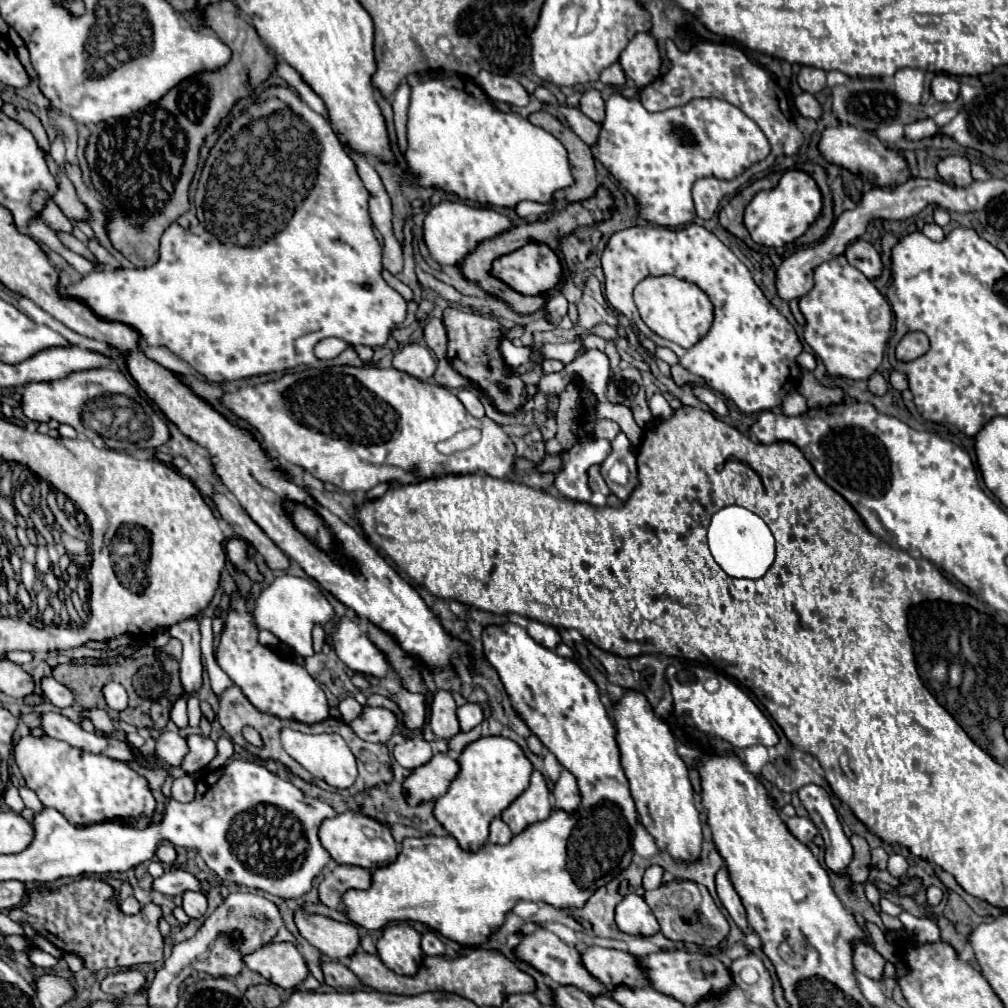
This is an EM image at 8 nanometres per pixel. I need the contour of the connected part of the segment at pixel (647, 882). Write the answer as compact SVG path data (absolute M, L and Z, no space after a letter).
M650 865L644 873L644 889L656 889L662 885L662 873L664 869L660 865Z

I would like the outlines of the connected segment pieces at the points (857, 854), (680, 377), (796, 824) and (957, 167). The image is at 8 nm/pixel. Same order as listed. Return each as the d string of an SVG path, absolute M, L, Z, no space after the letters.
M852 835L850 837L852 845L854 845L854 863L850 863L846 867L846 875L848 881L854 883L864 883L870 871L870 847L866 843L866 839L862 839L860 835Z
M674 365L674 367L672 367L672 379L674 379L676 385L680 385L680 387L682 387L686 381L688 381L688 383L696 383L696 377L694 377L692 373L688 373L688 371L686 371L684 367L680 367L680 365Z
M784 817L784 821L786 821L786 825L788 825L788 829L800 839L800 841L804 841L804 843L808 843L808 841L812 841L816 835L818 835L818 827L812 823L812 819L810 817Z
M950 155L950 157L942 159L938 163L938 173L946 183L956 185L956 187L968 187L968 183L972 183L970 163L958 155Z

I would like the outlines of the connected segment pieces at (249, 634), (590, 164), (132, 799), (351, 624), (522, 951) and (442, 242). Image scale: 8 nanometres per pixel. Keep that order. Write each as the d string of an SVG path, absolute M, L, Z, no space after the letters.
M242 599L232 601L232 611L226 619L226 631L220 639L216 661L220 669L244 691L248 701L260 711L302 723L320 723L328 717L326 695L308 675L308 671L296 663L282 661L276 653L258 643L258 631L252 627L252 615L244 607Z
M538 111L538 113L528 115L528 121L546 129L548 133L552 133L568 151L568 161L572 167L574 185L564 189L564 197L570 203L590 199L598 189L596 169L594 169L594 159L592 159L590 147L572 129L568 129L564 123L560 123L556 117L552 117L546 111Z
M26 735L14 749L14 759L26 785L38 795L44 807L60 811L70 823L102 823L104 819L138 819L140 815L152 817L156 801L144 777L140 777L126 763L106 755L94 755L76 749L60 739L48 735Z
M348 615L342 617L332 631L332 645L338 659L356 673L386 677L392 669L384 653L358 629L358 623Z
M538 927L534 933L524 935L524 939L520 941L520 945L516 947L516 957L522 959L522 961L526 961L526 963L530 963L532 967L536 967L544 975L548 975L558 985L572 985L572 987L576 987L576 989L580 989L580 991L584 991L584 993L588 993L592 997L608 993L606 985L602 985L596 977L592 977L586 971L586 967L582 963L580 951L576 947L564 943L558 935L554 935L552 931L548 931L544 927Z
M440 201L434 205L424 219L424 241L432 253L432 257L440 265L456 265L480 239L490 239L496 237L512 227L512 219L494 211L494 209L480 209L472 207L460 201Z

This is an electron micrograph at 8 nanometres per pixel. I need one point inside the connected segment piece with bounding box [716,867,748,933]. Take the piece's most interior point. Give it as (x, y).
(729, 897)

